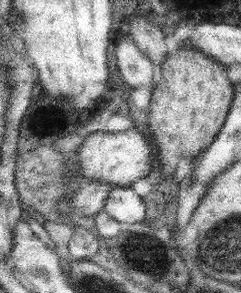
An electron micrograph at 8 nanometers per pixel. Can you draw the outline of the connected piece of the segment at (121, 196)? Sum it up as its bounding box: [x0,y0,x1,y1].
[102,188,145,224]

